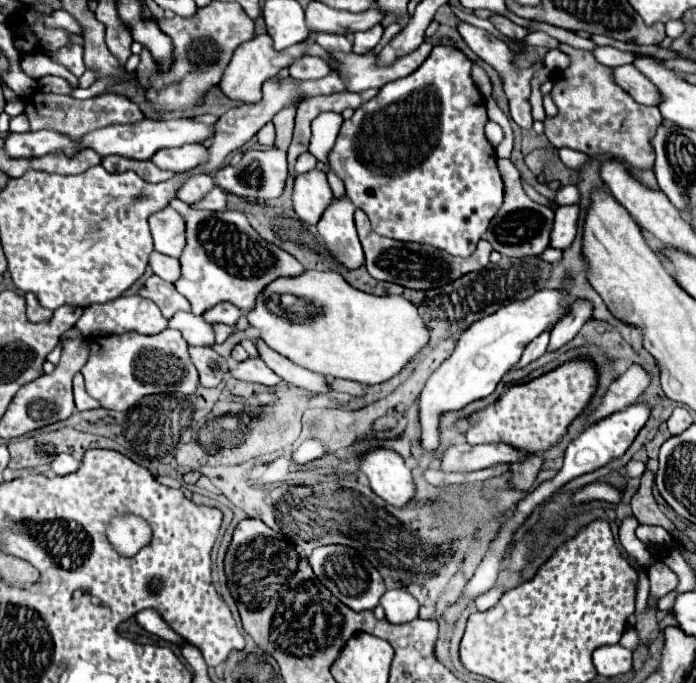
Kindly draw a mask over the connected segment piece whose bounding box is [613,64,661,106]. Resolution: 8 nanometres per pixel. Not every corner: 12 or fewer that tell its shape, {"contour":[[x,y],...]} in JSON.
{"contour":[[629,64],[615,82],[637,104],[657,106],[657,86]]}

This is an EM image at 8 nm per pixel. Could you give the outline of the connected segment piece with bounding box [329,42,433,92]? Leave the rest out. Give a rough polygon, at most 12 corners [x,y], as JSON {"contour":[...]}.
{"contour":[[431,42],[389,66],[377,54],[329,52],[349,92],[381,88],[425,62]]}

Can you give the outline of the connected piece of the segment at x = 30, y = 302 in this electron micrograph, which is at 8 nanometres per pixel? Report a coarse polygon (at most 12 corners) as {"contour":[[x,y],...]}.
{"contour":[[35,294],[27,298],[27,318],[31,322],[49,320],[51,310],[45,310]]}

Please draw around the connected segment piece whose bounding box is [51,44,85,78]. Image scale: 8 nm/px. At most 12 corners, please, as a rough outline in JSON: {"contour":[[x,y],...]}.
{"contour":[[83,48],[59,50],[51,56],[77,78],[85,72]]}

